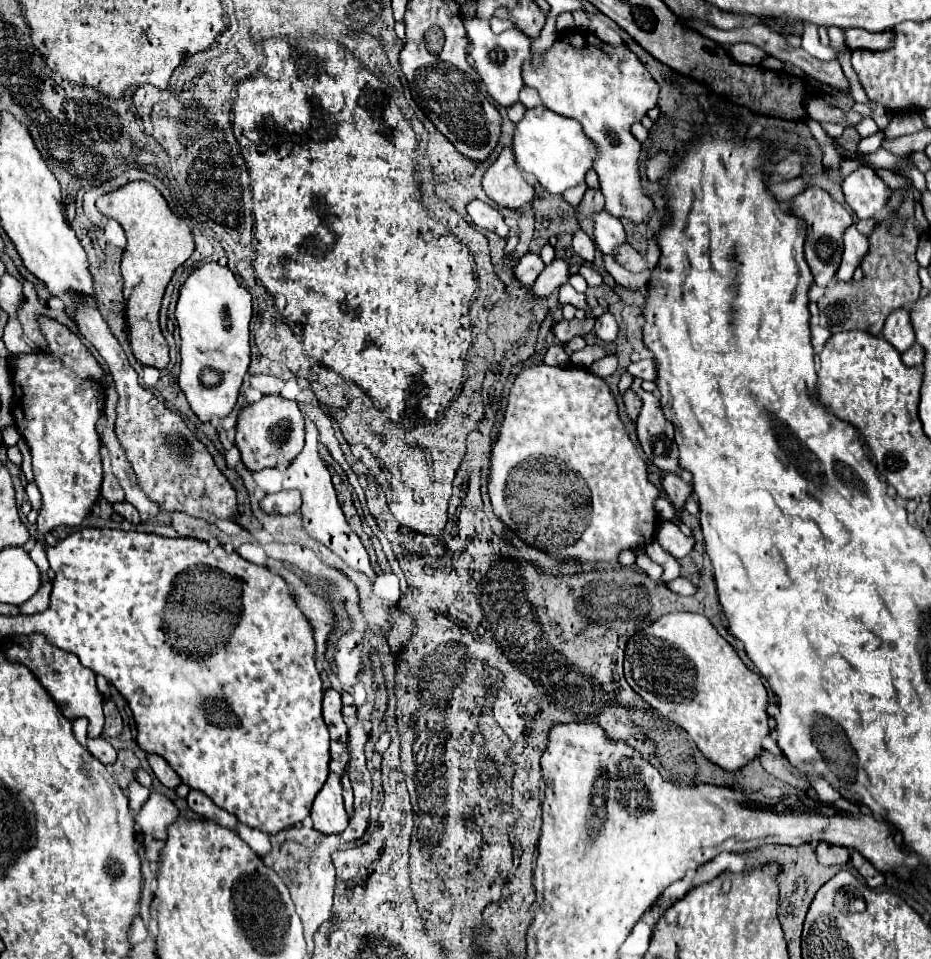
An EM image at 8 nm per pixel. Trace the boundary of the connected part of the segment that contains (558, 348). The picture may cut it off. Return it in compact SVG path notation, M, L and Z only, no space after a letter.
M553 345L549 347L544 357L544 363L550 366L568 366L570 359L562 345Z

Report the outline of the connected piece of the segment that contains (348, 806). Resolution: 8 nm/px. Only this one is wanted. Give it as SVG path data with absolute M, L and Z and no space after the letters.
M347 772L343 774L343 780L341 780L341 784L343 784L345 810L347 810L347 814L353 814L353 790L351 790L351 782L349 782L349 776L347 776Z

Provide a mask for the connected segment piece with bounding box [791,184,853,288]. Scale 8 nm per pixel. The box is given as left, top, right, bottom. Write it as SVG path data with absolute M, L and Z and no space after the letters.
M805 184L805 190L801 194L797 194L795 198L791 198L791 214L795 214L797 218L803 218L807 224L807 238L805 238L805 260L811 268L813 274L813 282L817 286L827 286L841 262L841 254L843 254L843 232L851 226L851 214L839 204L835 202L823 188L819 186L811 186Z

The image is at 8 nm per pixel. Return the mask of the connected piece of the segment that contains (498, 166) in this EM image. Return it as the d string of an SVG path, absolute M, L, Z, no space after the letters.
M503 148L499 158L489 166L483 176L483 190L501 208L511 210L529 204L535 196L533 186L523 178L521 170L517 170L517 162L513 162L511 148Z

